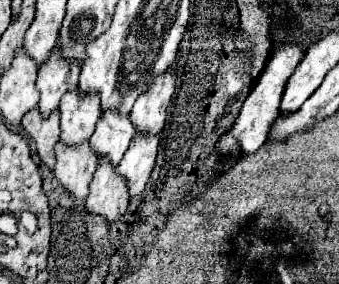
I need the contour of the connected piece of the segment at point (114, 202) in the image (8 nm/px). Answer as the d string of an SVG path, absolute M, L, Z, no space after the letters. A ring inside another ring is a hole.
M100 160L94 172L94 180L90 182L86 210L90 214L102 216L108 224L112 224L120 216L124 216L126 208L128 208L126 184L122 184L122 180L114 176L114 168L110 168L106 160Z

